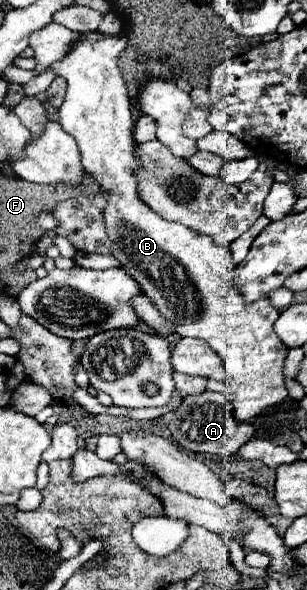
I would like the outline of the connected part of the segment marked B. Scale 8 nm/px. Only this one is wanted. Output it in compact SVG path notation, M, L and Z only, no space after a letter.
M81 36L79 40L75 40L75 44L71 44L63 60L57 60L47 68L67 80L67 94L59 108L59 116L61 116L59 122L65 128L65 132L69 132L75 138L81 152L83 168L101 182L105 192L111 192L103 218L109 238L113 240L113 256L141 284L141 290L147 296L151 296L157 308L161 308L161 314L177 322L175 332L179 336L203 338L223 358L225 372L231 378L229 392L231 392L235 416L237 420L251 422L257 414L261 414L261 410L287 398L285 374L283 374L285 354L279 354L279 350L283 350L285 346L273 330L273 324L279 318L279 310L273 308L267 298L261 298L253 304L245 304L241 300L239 292L233 288L235 264L231 260L229 248L221 248L219 244L213 244L213 238L199 234L187 226L167 222L149 206L145 206L145 202L139 200L135 174L133 174L137 170L137 160L133 156L135 140L131 134L133 128L131 110L129 110L131 104L129 104L127 84L119 68L119 56L125 50L125 46L127 46L127 36L101 36L95 40Z

